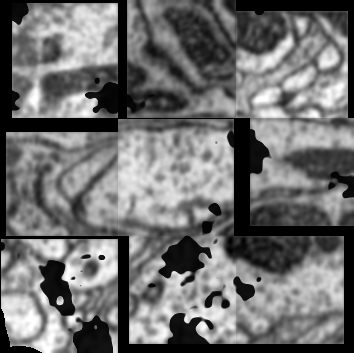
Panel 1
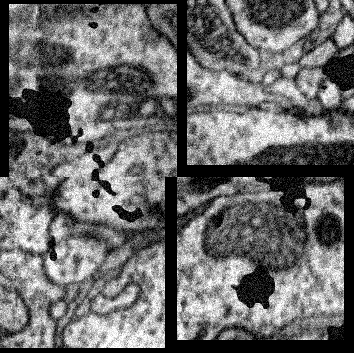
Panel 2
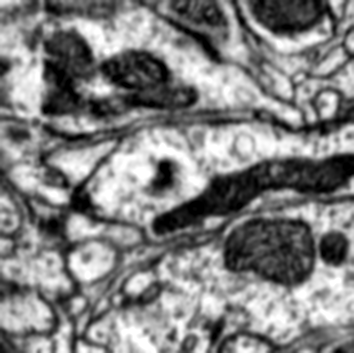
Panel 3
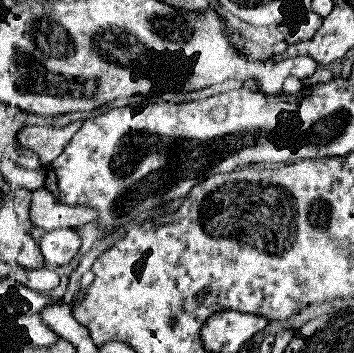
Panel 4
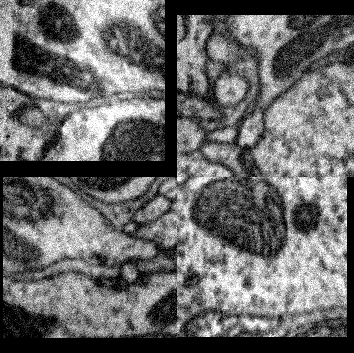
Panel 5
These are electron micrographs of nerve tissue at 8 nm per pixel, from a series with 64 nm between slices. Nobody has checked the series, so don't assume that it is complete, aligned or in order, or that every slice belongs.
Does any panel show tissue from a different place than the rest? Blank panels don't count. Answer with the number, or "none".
none

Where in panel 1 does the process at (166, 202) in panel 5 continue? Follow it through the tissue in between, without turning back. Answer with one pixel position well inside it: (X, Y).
(301, 81)

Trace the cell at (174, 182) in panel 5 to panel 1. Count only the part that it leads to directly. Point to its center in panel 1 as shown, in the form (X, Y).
(330, 58)

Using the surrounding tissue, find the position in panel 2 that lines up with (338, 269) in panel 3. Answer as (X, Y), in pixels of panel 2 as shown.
(331, 255)

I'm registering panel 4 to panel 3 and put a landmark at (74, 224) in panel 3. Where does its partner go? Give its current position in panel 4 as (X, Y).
(47, 206)

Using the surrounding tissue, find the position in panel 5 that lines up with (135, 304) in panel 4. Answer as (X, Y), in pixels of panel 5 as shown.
(303, 148)

